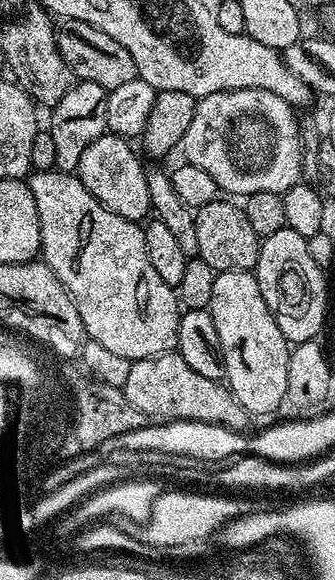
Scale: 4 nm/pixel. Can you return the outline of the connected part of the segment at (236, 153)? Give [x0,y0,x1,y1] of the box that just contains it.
[179,88,303,198]

